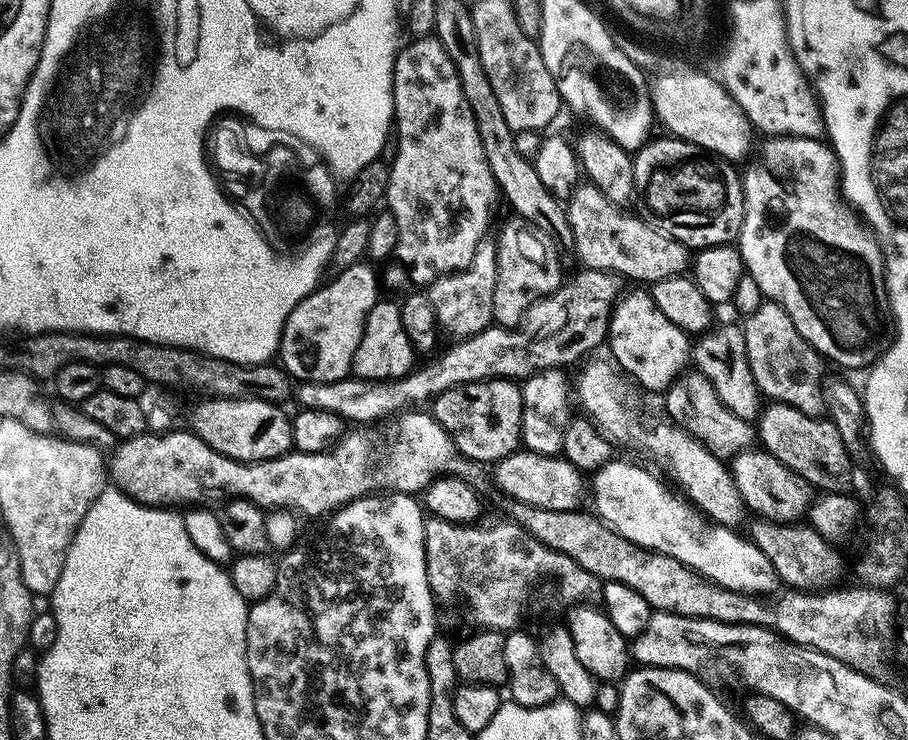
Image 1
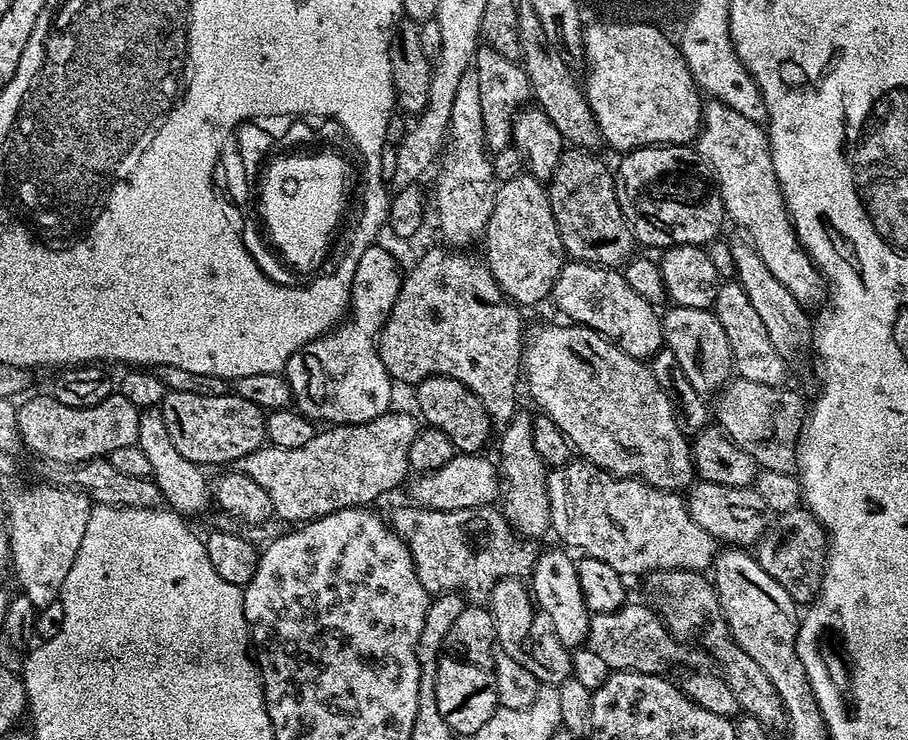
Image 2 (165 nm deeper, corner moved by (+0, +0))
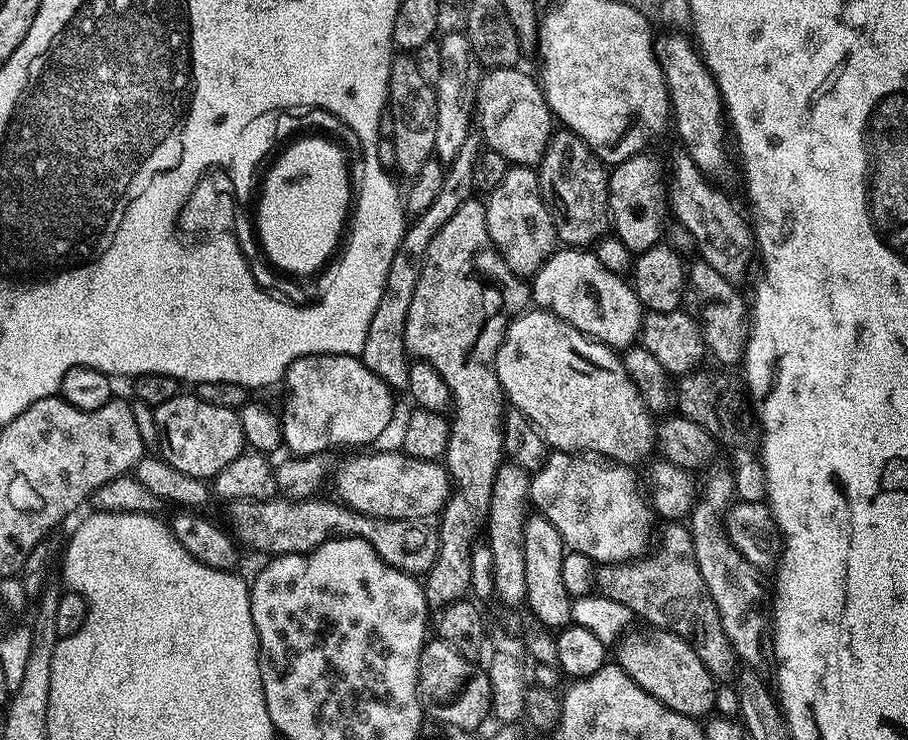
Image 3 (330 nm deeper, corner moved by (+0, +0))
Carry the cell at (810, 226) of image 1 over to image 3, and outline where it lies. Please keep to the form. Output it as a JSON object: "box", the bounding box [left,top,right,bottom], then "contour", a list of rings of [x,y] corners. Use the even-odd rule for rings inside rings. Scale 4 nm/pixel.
{"box":[655,31,726,170],"contour":[[[683,31],[664,32],[655,37],[658,66],[662,68],[664,82],[668,87],[668,106],[670,120],[676,124],[683,151],[698,167],[705,170],[716,168],[724,156],[724,132],[726,136],[726,113],[720,103],[720,91],[714,82],[710,70],[704,65],[704,59],[691,39],[683,36]]]}

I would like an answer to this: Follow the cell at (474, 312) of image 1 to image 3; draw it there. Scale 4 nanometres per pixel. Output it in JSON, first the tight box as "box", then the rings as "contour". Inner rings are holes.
{"box":[434,30,482,162],"contour":[[[462,30],[446,32],[438,40],[442,54],[442,74],[434,85],[436,117],[438,118],[438,126],[434,126],[434,156],[441,162],[452,160],[454,154],[458,154],[458,150],[462,150],[466,138],[474,130],[476,91],[482,75],[482,66],[470,46],[468,35]]]}

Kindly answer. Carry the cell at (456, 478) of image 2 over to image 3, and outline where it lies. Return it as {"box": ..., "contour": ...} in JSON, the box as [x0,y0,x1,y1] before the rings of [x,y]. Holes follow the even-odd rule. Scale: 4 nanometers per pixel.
{"box":[332,450,450,521],"contour":[[[364,450],[361,456],[352,456],[344,460],[336,468],[336,477],[332,484],[336,487],[335,499],[345,508],[366,514],[377,516],[387,520],[419,520],[427,521],[427,516],[435,517],[444,511],[450,495],[450,477],[448,469],[443,463],[435,460],[423,460],[407,456],[402,450],[396,452],[372,452],[376,450]]]}

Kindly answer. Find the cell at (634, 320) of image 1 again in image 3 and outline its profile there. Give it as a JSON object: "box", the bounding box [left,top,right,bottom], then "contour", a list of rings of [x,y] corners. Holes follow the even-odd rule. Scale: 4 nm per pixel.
{"box":[530,246,645,350],"contour":[[[564,246],[553,252],[548,261],[531,277],[530,296],[537,309],[554,313],[559,320],[564,320],[585,336],[591,336],[593,340],[599,340],[613,350],[631,348],[637,343],[645,309],[631,283],[624,276],[615,276],[613,272],[606,270],[606,266],[598,262],[595,251]]]}

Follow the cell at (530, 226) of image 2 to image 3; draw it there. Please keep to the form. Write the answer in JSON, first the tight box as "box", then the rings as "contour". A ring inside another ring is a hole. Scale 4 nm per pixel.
{"box":[484,166,557,278],"contour":[[[532,166],[509,167],[502,182],[487,193],[484,209],[486,226],[494,246],[502,254],[506,266],[521,278],[531,277],[557,251],[556,227],[550,210],[540,193],[537,169]]]}

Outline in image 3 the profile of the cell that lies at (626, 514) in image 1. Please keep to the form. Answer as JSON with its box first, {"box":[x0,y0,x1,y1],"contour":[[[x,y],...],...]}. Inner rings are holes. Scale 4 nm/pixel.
{"box":[530,450,654,566],"contour":[[[556,450],[545,459],[537,472],[531,473],[530,500],[535,511],[545,516],[558,530],[558,534],[562,534],[565,545],[571,551],[586,554],[586,558],[597,565],[615,566],[643,555],[649,549],[648,539],[652,536],[654,513],[639,485],[636,486],[632,481],[632,472],[631,467],[622,464],[601,462],[584,454]]]}

